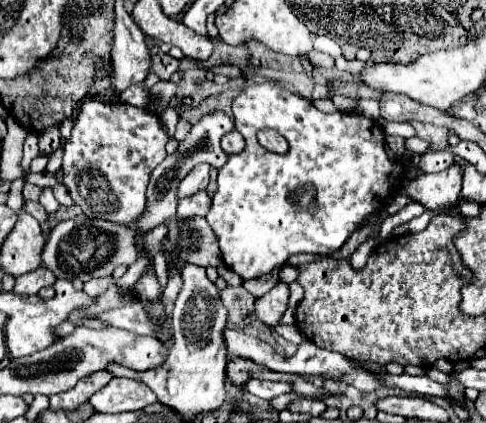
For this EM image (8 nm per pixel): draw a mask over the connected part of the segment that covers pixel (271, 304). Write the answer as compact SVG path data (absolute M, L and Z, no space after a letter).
M277 282L265 296L257 298L255 314L261 322L275 328L279 326L279 318L287 310L287 302L289 302L289 286L285 282Z

